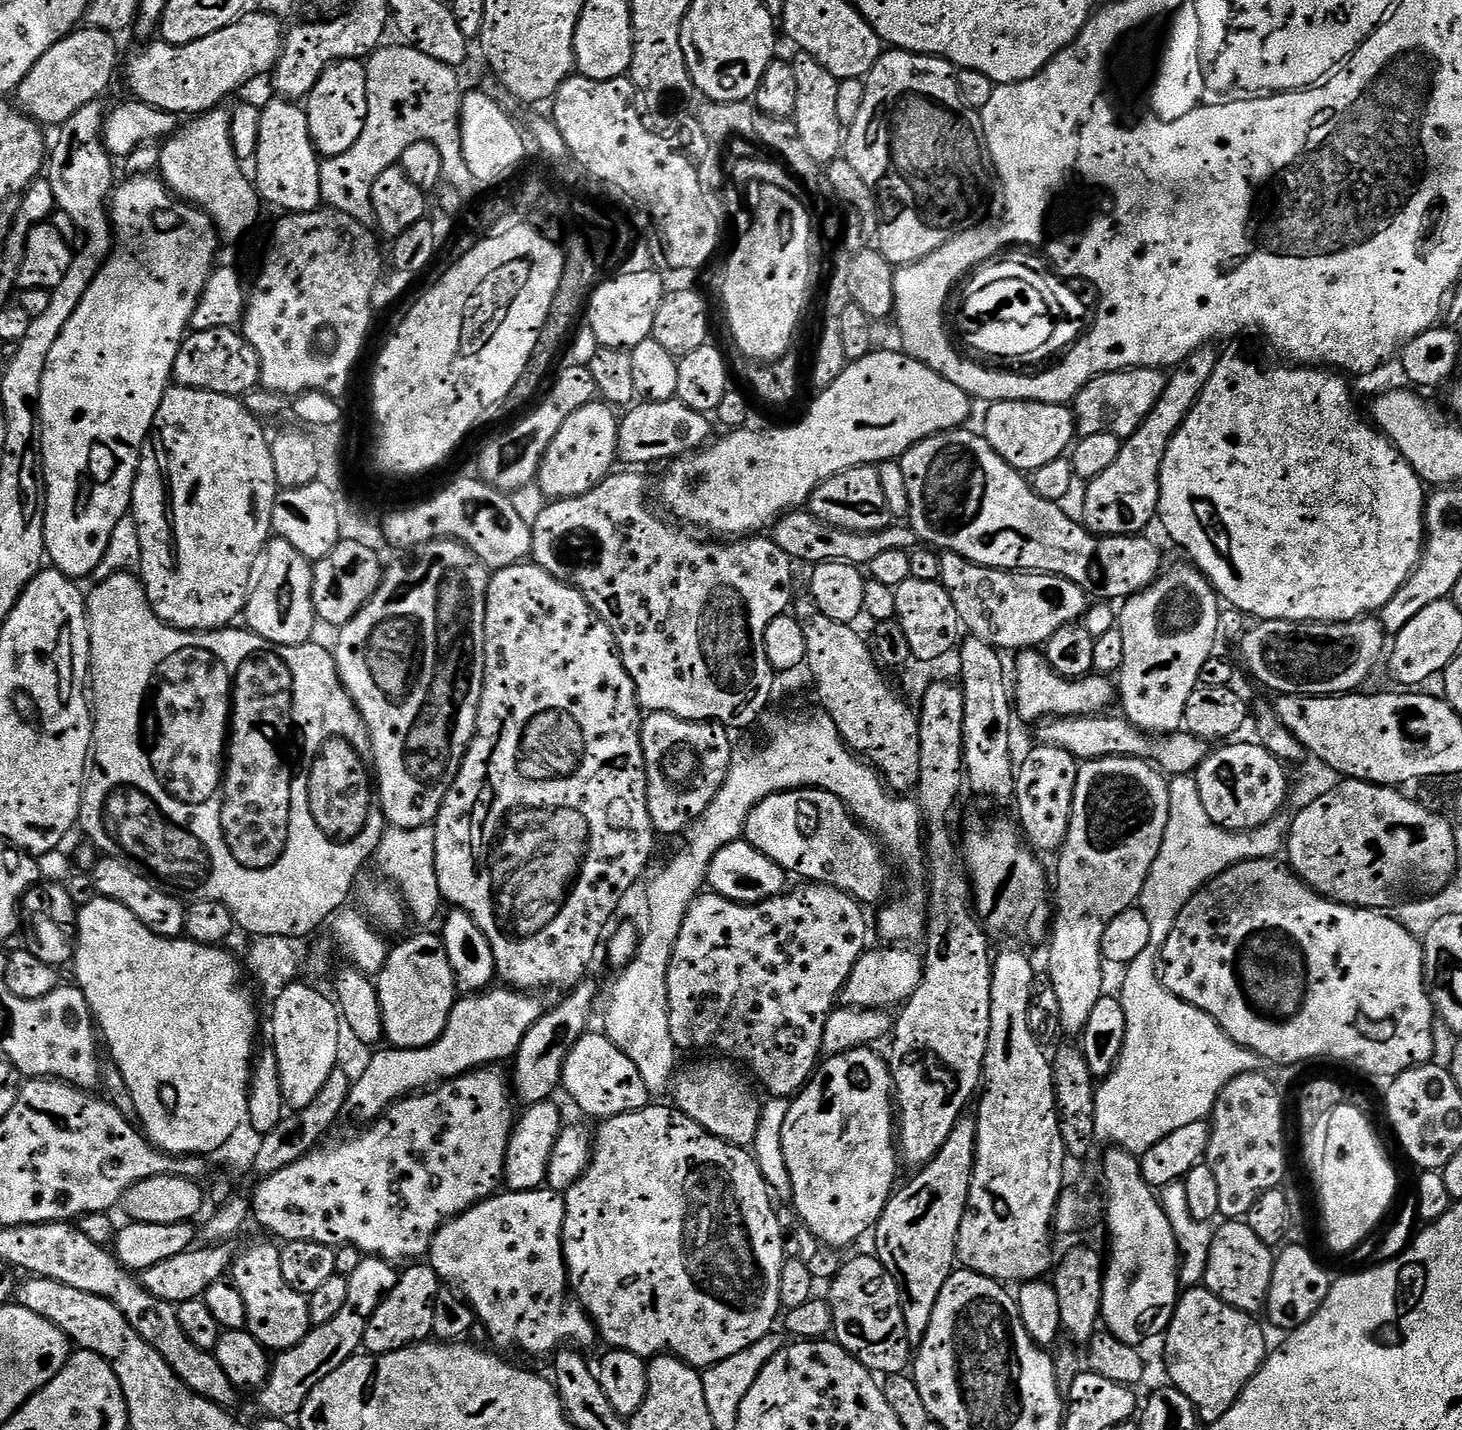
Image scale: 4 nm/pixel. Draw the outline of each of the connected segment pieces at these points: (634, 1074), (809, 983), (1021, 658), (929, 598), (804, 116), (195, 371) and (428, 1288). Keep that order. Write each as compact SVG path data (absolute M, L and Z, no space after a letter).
M585 1032L584 1037L568 1051L564 1063L563 1091L568 1091L573 1102L588 1116L621 1116L649 1107L646 1082L642 1082L638 1066L634 1066L634 1062L630 1062L630 1058L626 1058L626 1054L622 1054L622 1050L618 1050L618 1046L614 1046L607 1035L597 1032Z
M805 883L804 888L785 890L780 895L763 900L761 904L740 904L736 900L728 900L714 891L708 890L697 896L686 910L686 918L682 922L682 934L678 934L678 942L674 946L674 954L668 971L668 1013L670 1014L670 1034L674 1038L677 1049L692 1052L695 1048L713 1048L713 1053L723 1054L733 1061L739 1062L751 1075L756 1075L755 1083L768 1091L772 1098L792 1098L799 1093L812 1078L822 1060L824 1043L822 1034L826 1030L828 1016L837 1007L840 992L850 978L854 966L864 955L868 940L868 920L864 917L865 905L829 884Z
M1025 650L1015 657L1014 708L1024 720L1044 722L1061 716L1095 716L1103 713L1118 696L1118 688L1109 677L1089 674L1081 680L1068 680L1048 665L1048 657L1040 650Z
M910 579L896 589L897 614L895 620L901 624L906 639L910 642L912 660L929 665L947 651L957 650L961 643L962 625L958 610L954 608L952 594L943 583L935 580Z
M797 51L795 55L796 57L791 57L790 60L798 85L798 106L794 122L810 155L818 163L827 166L841 155L846 135L846 129L838 122L837 99L840 81L834 78L834 74L830 74L830 70L826 70L826 66L822 66L822 62L818 62L810 54Z
M215 328L192 332L185 335L178 350L178 358L174 358L172 379L181 388L197 388L214 394L244 398L247 397L246 394L252 387L260 384L260 359L254 346L250 346L250 342L244 337L243 331L236 328Z
M416 1262L405 1268L408 1269L403 1269L400 1272L400 1280L394 1286L394 1290L390 1290L390 1294L384 1297L384 1301L378 1306L378 1310L374 1310L374 1314L366 1326L366 1334L362 1345L365 1353L373 1356L385 1356L403 1348L411 1348L412 1345L427 1341L432 1336L436 1295L439 1294L442 1287L440 1275L424 1262Z

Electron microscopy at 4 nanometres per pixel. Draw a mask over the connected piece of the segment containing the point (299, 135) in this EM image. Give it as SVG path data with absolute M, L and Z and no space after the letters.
M275 98L260 109L258 150L254 157L254 183L265 205L273 204L284 214L315 212L321 207L321 157L312 145L308 113L299 103L287 98Z

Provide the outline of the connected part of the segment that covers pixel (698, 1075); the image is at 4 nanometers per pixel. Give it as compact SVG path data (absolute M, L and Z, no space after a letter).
M712 1059L716 1060L704 1060L701 1064L692 1064L685 1072L683 1069L675 1077L675 1107L687 1114L694 1122L698 1122L698 1126L722 1138L728 1144L750 1146L758 1134L762 1107L761 1101L759 1099L756 1101L757 1089L750 1083L749 1077L731 1059Z

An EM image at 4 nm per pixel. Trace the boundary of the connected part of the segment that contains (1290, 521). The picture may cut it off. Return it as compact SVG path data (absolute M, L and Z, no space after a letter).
M1236 348L1223 349L1220 361L1216 363L1214 374L1210 382L1206 382L1206 390L1198 398L1198 402L1190 410L1186 422L1174 434L1170 446L1166 450L1166 458L1162 462L1160 471L1160 506L1158 509L1159 523L1164 523L1164 528L1168 531L1168 536L1180 548L1188 551L1187 559L1195 567L1199 568L1208 581L1216 588L1225 601L1228 600L1240 612L1245 612L1248 616L1256 616L1257 621L1261 620L1292 620L1295 624L1341 624L1367 617L1369 614L1379 613L1380 609L1398 594L1398 590L1409 578L1412 577L1412 571L1420 563L1420 558L1424 554L1424 545L1426 543L1426 485L1416 471L1406 462L1406 458L1397 448L1392 445L1392 441L1373 426L1362 413L1356 409L1356 400L1352 397L1352 388L1347 384L1345 377L1339 371L1329 370L1323 366L1288 366L1292 368L1259 368L1248 356L1243 356Z

